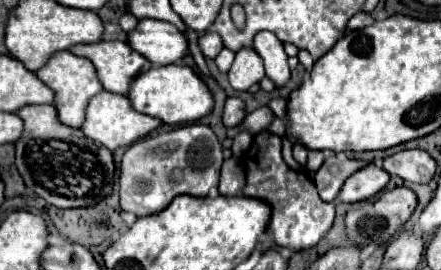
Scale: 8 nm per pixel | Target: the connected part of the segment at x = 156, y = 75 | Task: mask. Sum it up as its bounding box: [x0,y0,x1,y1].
[129,65,215,125]

